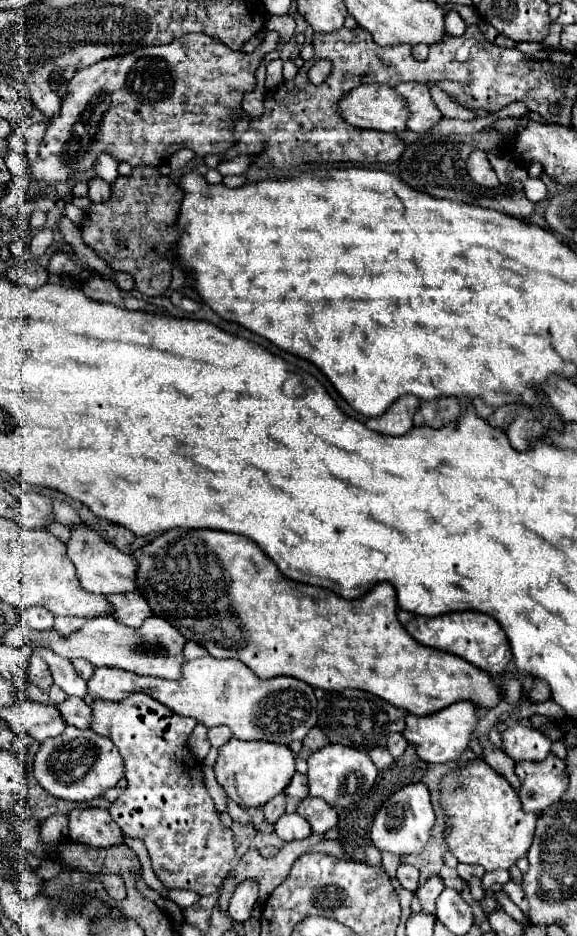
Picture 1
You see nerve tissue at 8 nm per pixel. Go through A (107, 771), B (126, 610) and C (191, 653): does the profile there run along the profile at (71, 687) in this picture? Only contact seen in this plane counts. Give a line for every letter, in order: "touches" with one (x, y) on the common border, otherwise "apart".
A: apart
B: apart
C: apart

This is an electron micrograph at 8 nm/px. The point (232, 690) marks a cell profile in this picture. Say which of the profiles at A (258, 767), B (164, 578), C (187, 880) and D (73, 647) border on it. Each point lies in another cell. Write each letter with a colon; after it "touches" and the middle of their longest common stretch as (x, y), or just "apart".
A: touches (260, 740)
B: touches (257, 675)
C: touches (165, 705)
D: touches (144, 675)

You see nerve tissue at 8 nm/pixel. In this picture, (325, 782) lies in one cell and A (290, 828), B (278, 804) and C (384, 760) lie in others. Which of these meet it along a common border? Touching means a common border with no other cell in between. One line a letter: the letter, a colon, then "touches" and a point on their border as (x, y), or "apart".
A: apart
B: apart
C: touches (372, 761)

